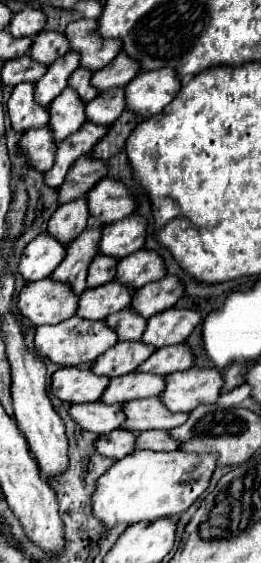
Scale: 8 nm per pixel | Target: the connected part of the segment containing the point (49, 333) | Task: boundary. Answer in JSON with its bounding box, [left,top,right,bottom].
[35,317,117,369]

